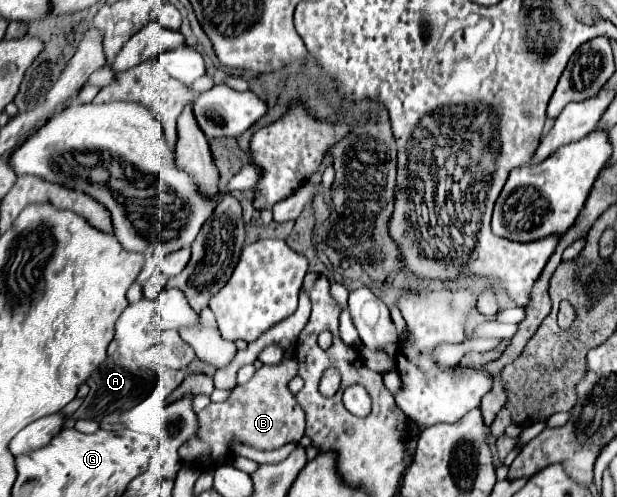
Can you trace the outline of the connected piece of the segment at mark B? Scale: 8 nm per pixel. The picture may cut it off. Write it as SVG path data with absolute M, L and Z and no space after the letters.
M286 353L280 365L264 365L248 383L238 385L226 401L210 403L206 409L202 409L198 413L198 437L192 437L180 447L180 459L204 471L228 461L234 455L234 443L272 451L286 445L288 441L300 441L300 437L304 435L304 411L288 389L288 381L296 375L296 371L298 365L294 361L294 353Z

